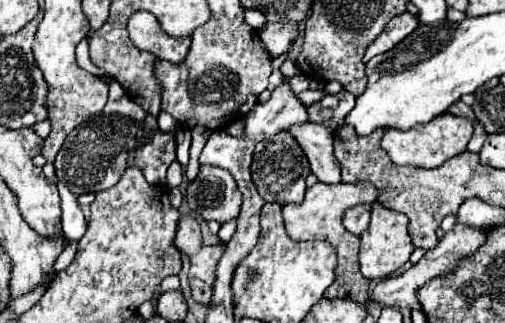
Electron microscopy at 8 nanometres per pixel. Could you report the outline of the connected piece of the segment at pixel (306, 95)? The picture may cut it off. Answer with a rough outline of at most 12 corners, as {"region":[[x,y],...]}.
{"region":[[303,91],[297,95],[301,105],[311,107],[319,103],[327,91]]}

